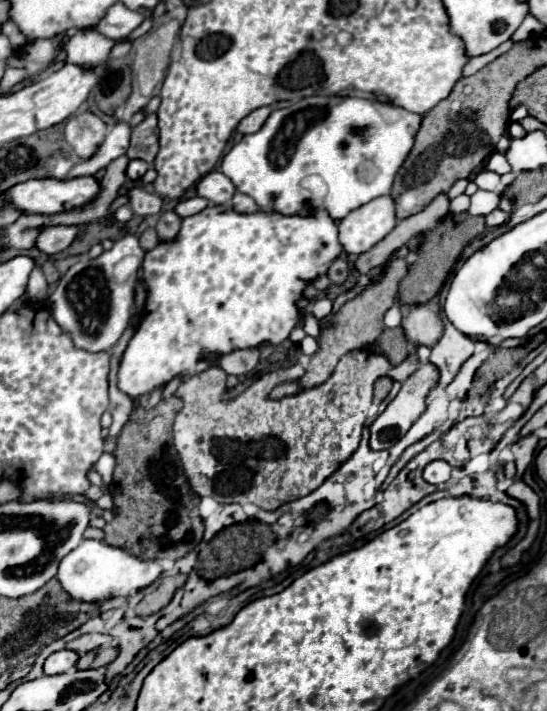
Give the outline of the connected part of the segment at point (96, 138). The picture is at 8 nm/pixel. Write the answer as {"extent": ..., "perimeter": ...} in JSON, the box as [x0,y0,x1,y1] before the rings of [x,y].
{"extent":[65,111,105,159],"perimeter":[[[91,111],[75,113],[65,123],[65,141],[81,159],[91,157],[97,151],[97,145],[101,145],[103,137],[105,121]]]}

